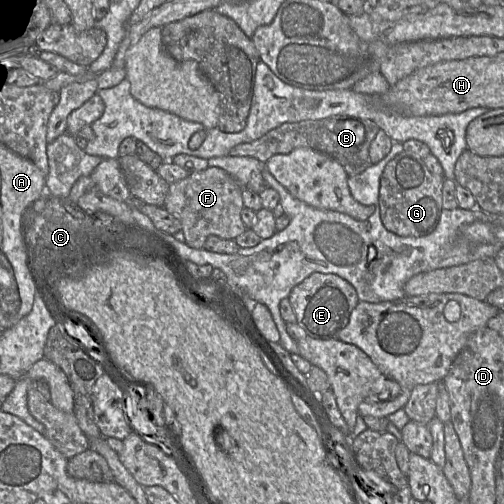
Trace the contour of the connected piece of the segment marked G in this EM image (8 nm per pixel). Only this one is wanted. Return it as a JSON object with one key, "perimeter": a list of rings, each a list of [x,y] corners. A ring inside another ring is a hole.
{"perimeter":[[[402,151],[390,160],[381,175],[379,187],[380,218],[383,226],[399,236],[424,236],[437,226],[442,204],[444,176],[431,173],[418,155]]]}

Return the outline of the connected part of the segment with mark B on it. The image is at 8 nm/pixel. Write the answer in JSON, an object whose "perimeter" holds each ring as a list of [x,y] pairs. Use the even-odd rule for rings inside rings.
{"perimeter":[[[348,115],[284,123],[253,142],[238,144],[229,156],[254,157],[267,163],[276,154],[288,154],[298,147],[309,147],[338,161],[350,177],[362,173],[371,165],[369,148],[379,129],[369,119]]]}

